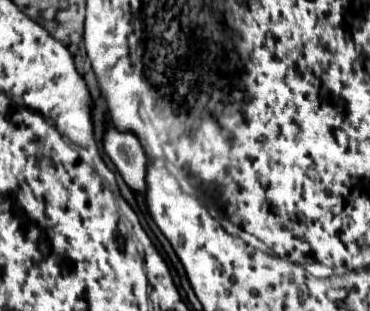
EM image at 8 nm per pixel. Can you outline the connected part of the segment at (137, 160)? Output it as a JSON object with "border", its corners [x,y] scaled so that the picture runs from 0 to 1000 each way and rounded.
{"border":[[[292,412],[281,437],[281,482],[308,521],[314,547],[330,559],[341,592],[357,611],[389,617],[395,585],[395,502],[373,457],[373,444],[351,424],[314,424],[314,412]]]}

